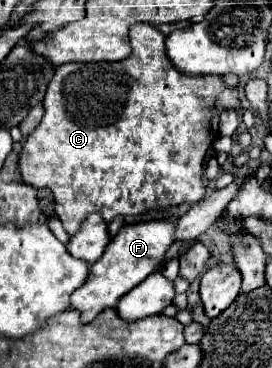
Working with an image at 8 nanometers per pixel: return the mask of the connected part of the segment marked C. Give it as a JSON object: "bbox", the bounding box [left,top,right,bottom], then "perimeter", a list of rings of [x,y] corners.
{"bbox":[18,23,238,235],"perimeter":[[[136,23],[130,29],[130,43],[132,43],[132,55],[124,61],[110,61],[110,63],[66,63],[56,69],[54,79],[48,85],[46,97],[44,97],[44,117],[40,125],[32,131],[32,135],[26,139],[24,149],[20,153],[18,169],[24,185],[30,187],[48,187],[54,193],[56,201],[56,215],[62,221],[68,235],[76,235],[82,221],[90,213],[100,213],[108,223],[118,215],[138,215],[146,209],[166,209],[170,205],[178,205],[182,201],[198,203],[204,197],[204,159],[212,147],[212,143],[220,137],[220,115],[228,109],[238,109],[238,87],[230,87],[222,77],[218,75],[184,75],[182,71],[176,71],[172,67],[172,61],[166,57],[166,37],[150,23]]]}

